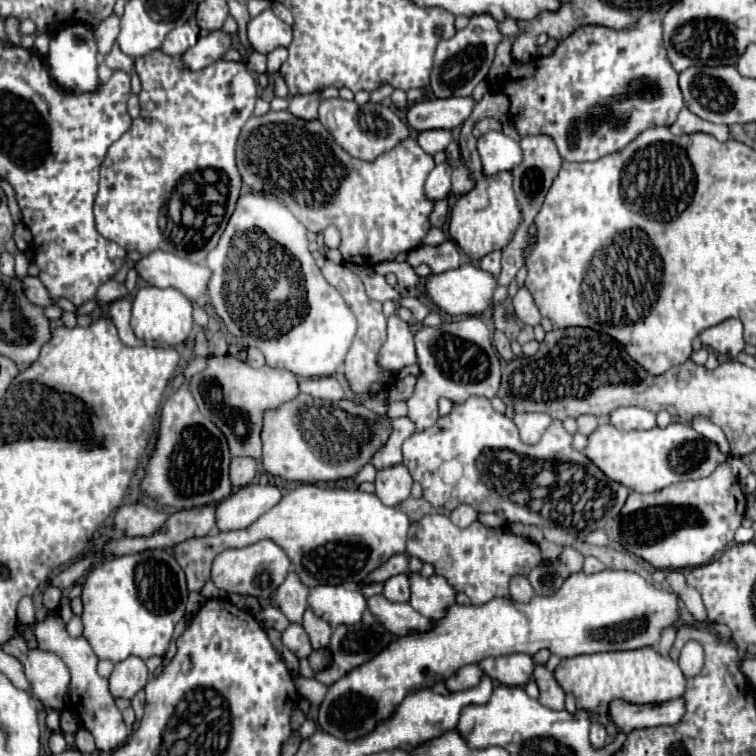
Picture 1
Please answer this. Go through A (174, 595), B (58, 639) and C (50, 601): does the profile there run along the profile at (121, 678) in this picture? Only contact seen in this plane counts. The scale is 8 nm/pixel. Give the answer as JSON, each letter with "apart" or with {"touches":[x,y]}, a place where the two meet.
{"A":{"touches":[129,656]},"B":{"touches":[109,689]},"C":"apart"}

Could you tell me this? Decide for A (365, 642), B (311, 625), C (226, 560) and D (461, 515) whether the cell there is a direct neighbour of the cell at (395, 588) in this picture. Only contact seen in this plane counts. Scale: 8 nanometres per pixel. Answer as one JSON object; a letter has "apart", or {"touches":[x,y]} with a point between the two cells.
{"A":"apart","B":"apart","C":"apart","D":"apart"}

